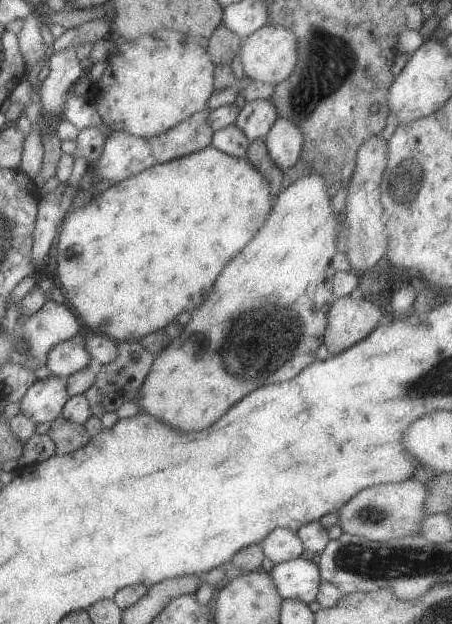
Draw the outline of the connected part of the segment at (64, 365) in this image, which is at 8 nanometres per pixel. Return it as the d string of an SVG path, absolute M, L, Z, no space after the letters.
M76 335L74 338L67 339L66 342L52 346L47 365L52 375L66 379L75 371L88 366L91 357L86 353L83 343L84 338Z

